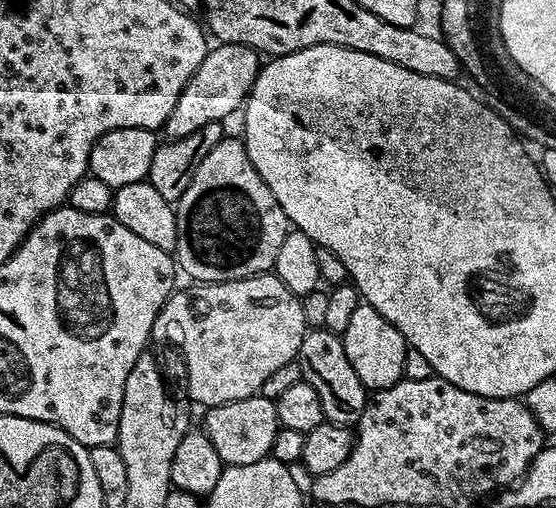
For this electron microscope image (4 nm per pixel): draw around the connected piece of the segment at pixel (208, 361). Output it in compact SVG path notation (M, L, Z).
M274 274L251 276L217 284L193 283L192 288L173 291L158 314L159 327L178 324L180 348L184 351L184 364L188 367L188 392L204 404L205 409L216 408L226 402L238 402L259 393L262 382L286 362L300 355L302 338L306 331L301 297L296 296Z

